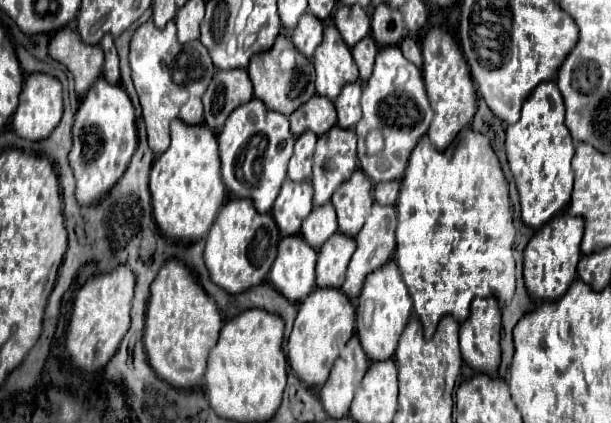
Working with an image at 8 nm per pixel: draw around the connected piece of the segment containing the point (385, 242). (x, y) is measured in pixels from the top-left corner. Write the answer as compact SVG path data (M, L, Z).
M374 203L372 205L372 211L370 211L364 227L354 237L356 239L356 251L354 251L354 255L350 259L346 281L340 287L342 293L348 299L358 299L360 297L360 291L362 291L362 285L364 285L364 279L372 271L380 269L382 265L386 265L394 257L394 251L396 251L396 221L398 221L398 213L396 213L396 207L394 205L380 205L380 203Z

